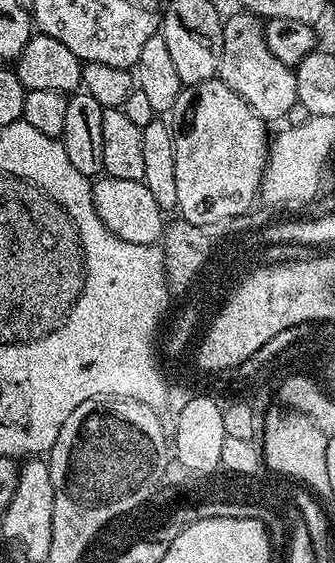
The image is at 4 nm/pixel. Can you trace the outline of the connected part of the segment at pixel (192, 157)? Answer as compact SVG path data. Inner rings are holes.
M215 77L194 86L183 86L172 112L176 149L177 214L192 225L208 225L247 214L259 198L259 187L266 173L271 136L266 136L267 120L259 117L226 83Z

